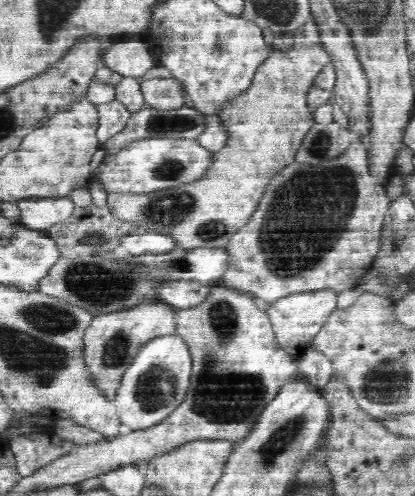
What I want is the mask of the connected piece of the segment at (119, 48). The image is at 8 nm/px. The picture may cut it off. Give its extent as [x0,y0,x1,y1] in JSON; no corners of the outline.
[100,40,156,79]

